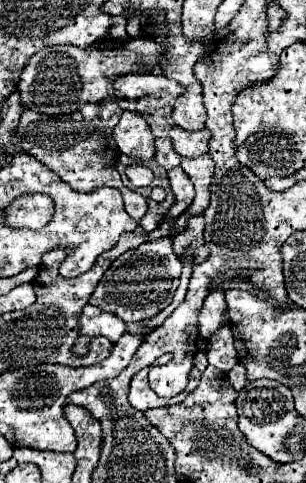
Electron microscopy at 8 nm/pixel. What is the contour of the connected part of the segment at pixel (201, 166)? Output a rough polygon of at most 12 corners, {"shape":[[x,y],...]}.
{"shape":[[210,155],[184,159],[180,167],[190,177],[196,197],[174,219],[170,237],[186,229],[194,215],[210,203],[214,161]]}

